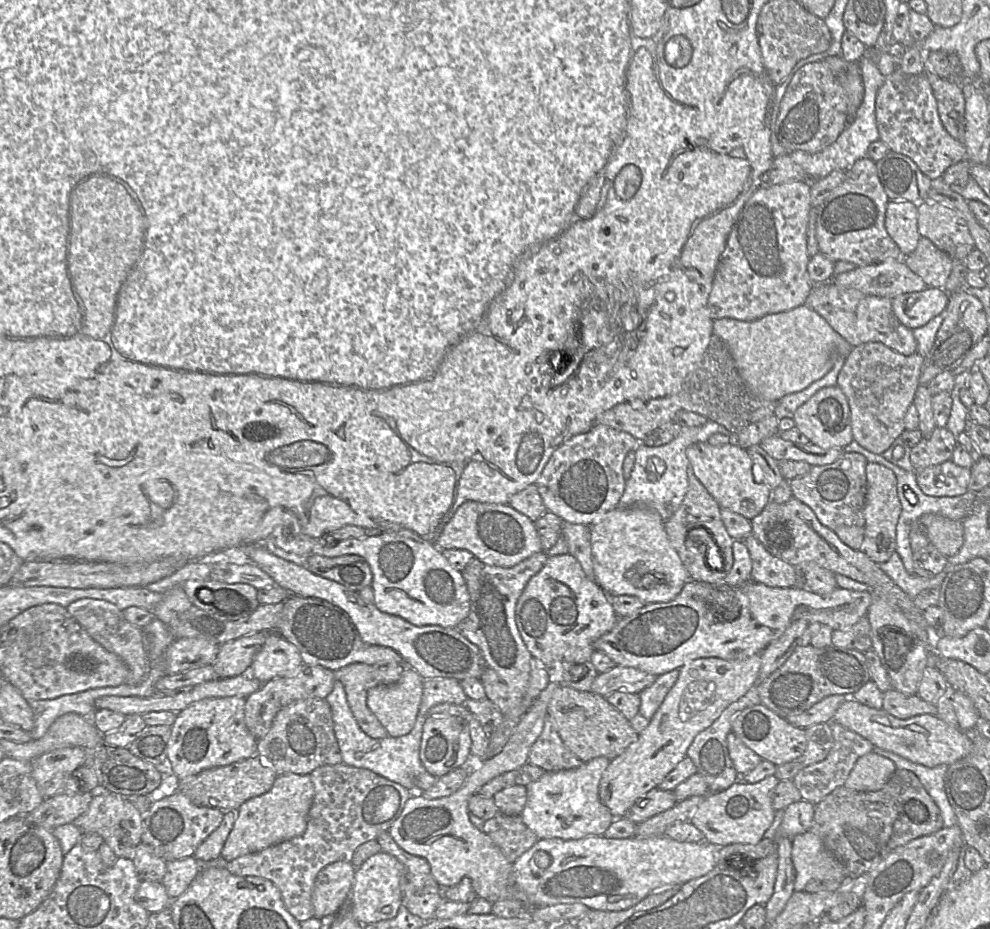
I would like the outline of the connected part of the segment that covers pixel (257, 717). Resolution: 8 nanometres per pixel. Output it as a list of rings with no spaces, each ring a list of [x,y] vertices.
[[[302,662],[296,671],[263,683],[257,691],[245,697],[245,724],[248,730],[260,740],[267,734],[275,716],[283,707],[300,699],[325,699],[333,690],[335,681],[334,671]]]

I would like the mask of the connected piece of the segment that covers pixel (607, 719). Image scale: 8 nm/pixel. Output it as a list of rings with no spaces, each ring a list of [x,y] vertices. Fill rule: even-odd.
[[[561,685],[551,696],[548,716],[555,724],[563,743],[583,763],[601,756],[613,760],[639,737],[630,721],[606,697],[590,691],[579,691]]]

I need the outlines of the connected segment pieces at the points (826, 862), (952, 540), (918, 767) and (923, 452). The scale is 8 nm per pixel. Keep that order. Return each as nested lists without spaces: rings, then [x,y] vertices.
[[[812,830],[795,836],[791,842],[794,892],[804,891],[806,884],[813,879],[822,883],[842,884],[847,881],[844,865]]]
[[[929,513],[920,518],[920,526],[929,542],[947,558],[957,554],[964,543],[964,527],[961,520]]]
[[[877,747],[874,748],[873,752],[893,761],[897,769],[911,771],[918,777],[925,790],[940,809],[943,817],[943,828],[948,828],[958,823],[945,791],[948,765],[927,767]]]
[[[935,427],[929,438],[923,438],[911,448],[910,461],[914,471],[932,467],[951,460],[957,446],[957,437],[946,427]]]

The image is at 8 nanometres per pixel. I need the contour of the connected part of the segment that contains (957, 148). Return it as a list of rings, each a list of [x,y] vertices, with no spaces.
[[[897,67],[886,77],[876,97],[876,122],[882,140],[890,151],[912,159],[923,174],[940,182],[944,172],[952,165],[967,159],[967,149],[944,128],[927,76],[909,75]]]

